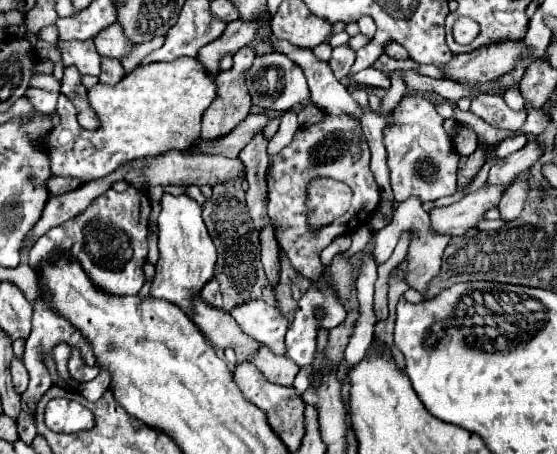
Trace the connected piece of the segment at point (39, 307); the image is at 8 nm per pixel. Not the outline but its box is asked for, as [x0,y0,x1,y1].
[22,300,96,414]

